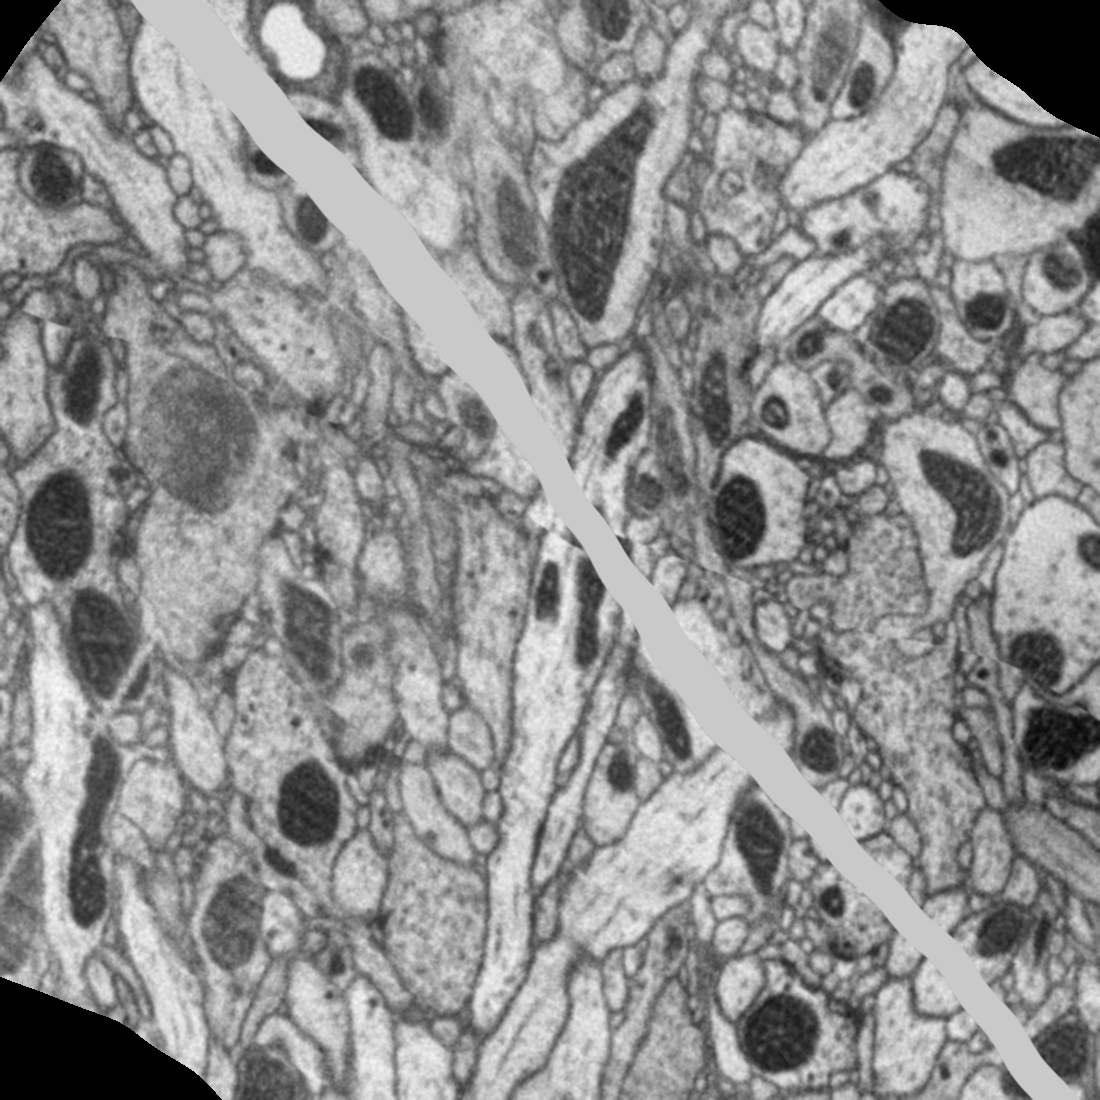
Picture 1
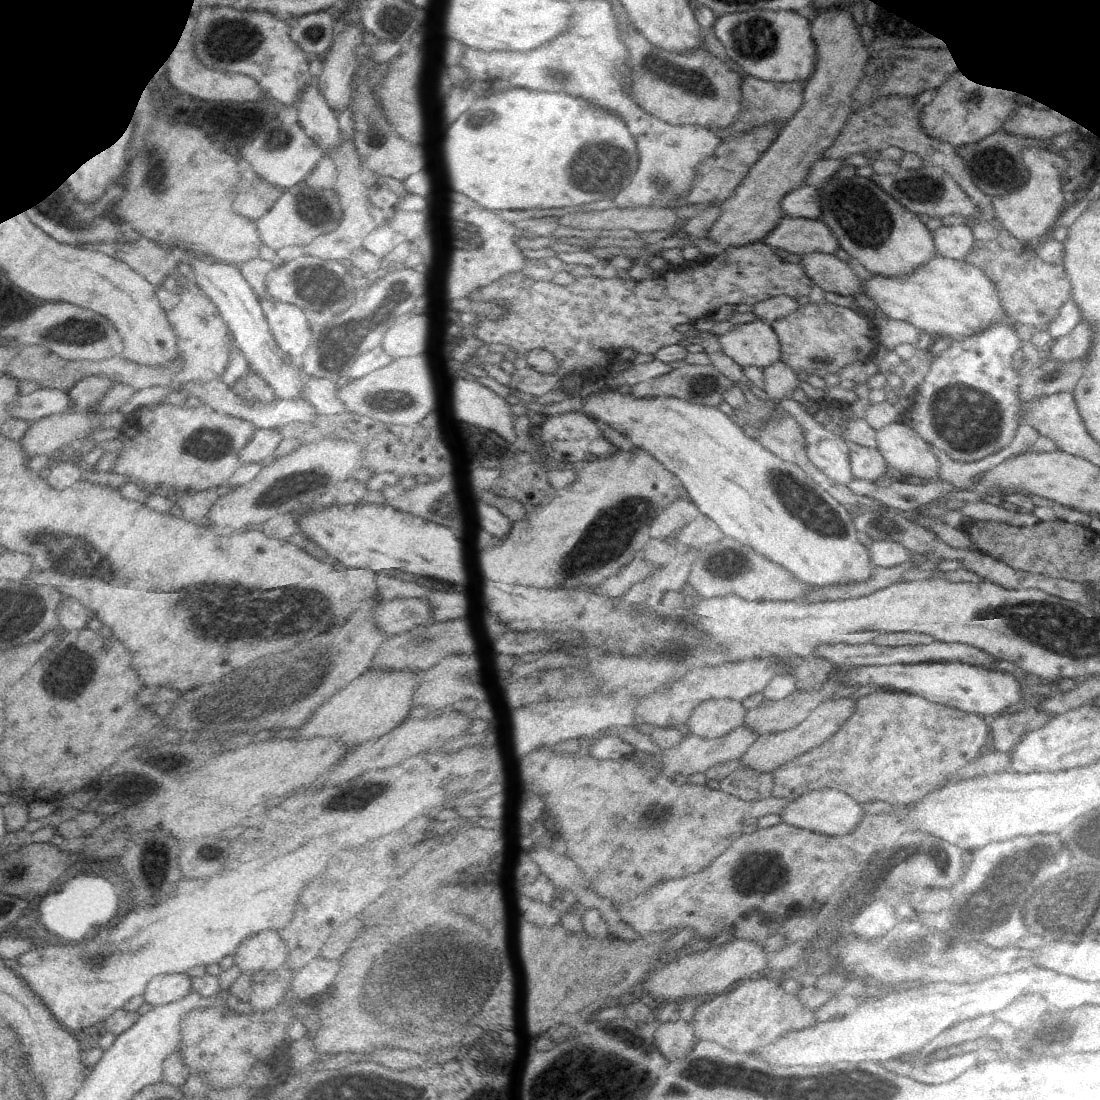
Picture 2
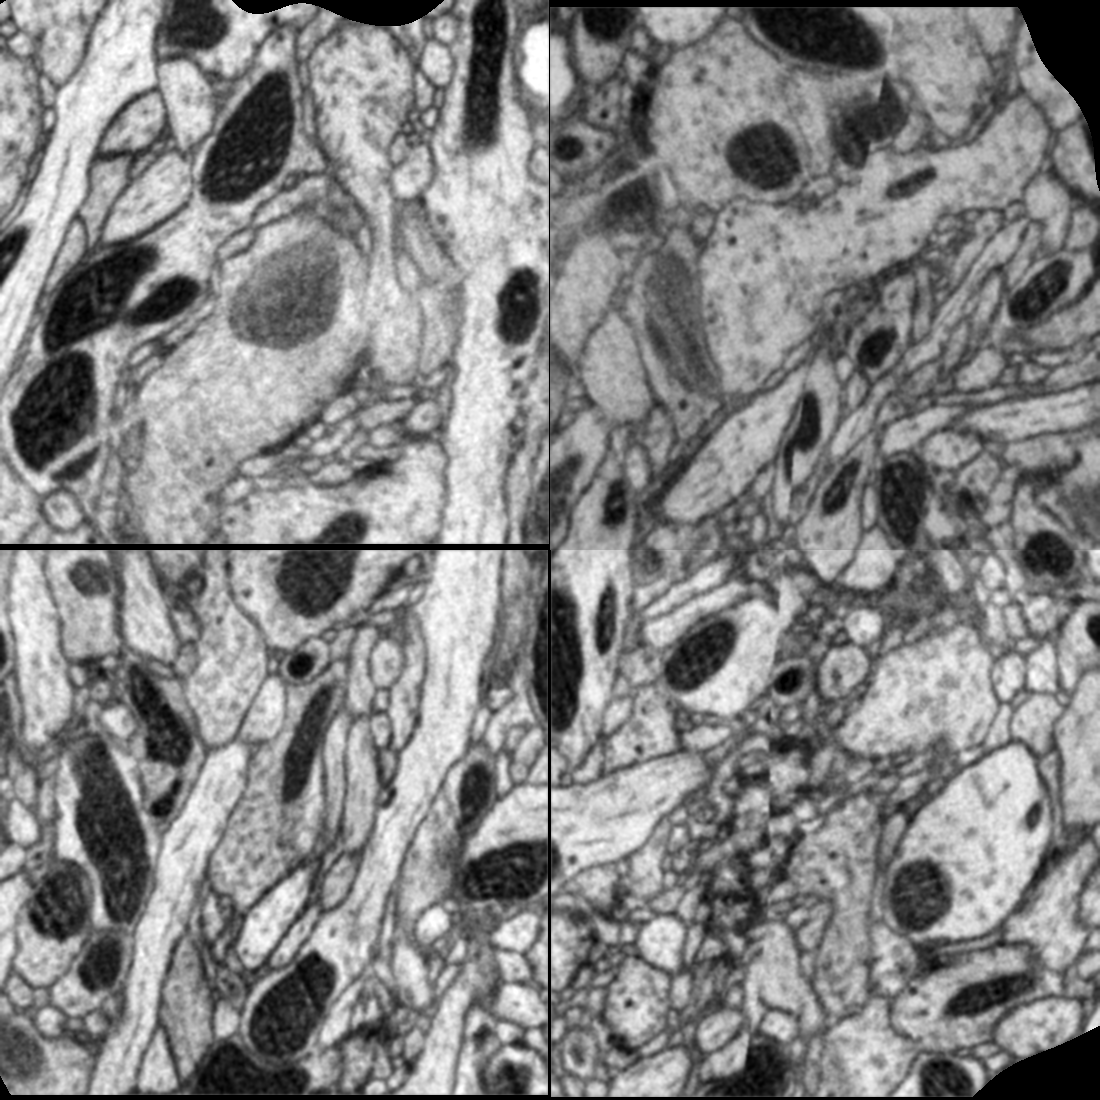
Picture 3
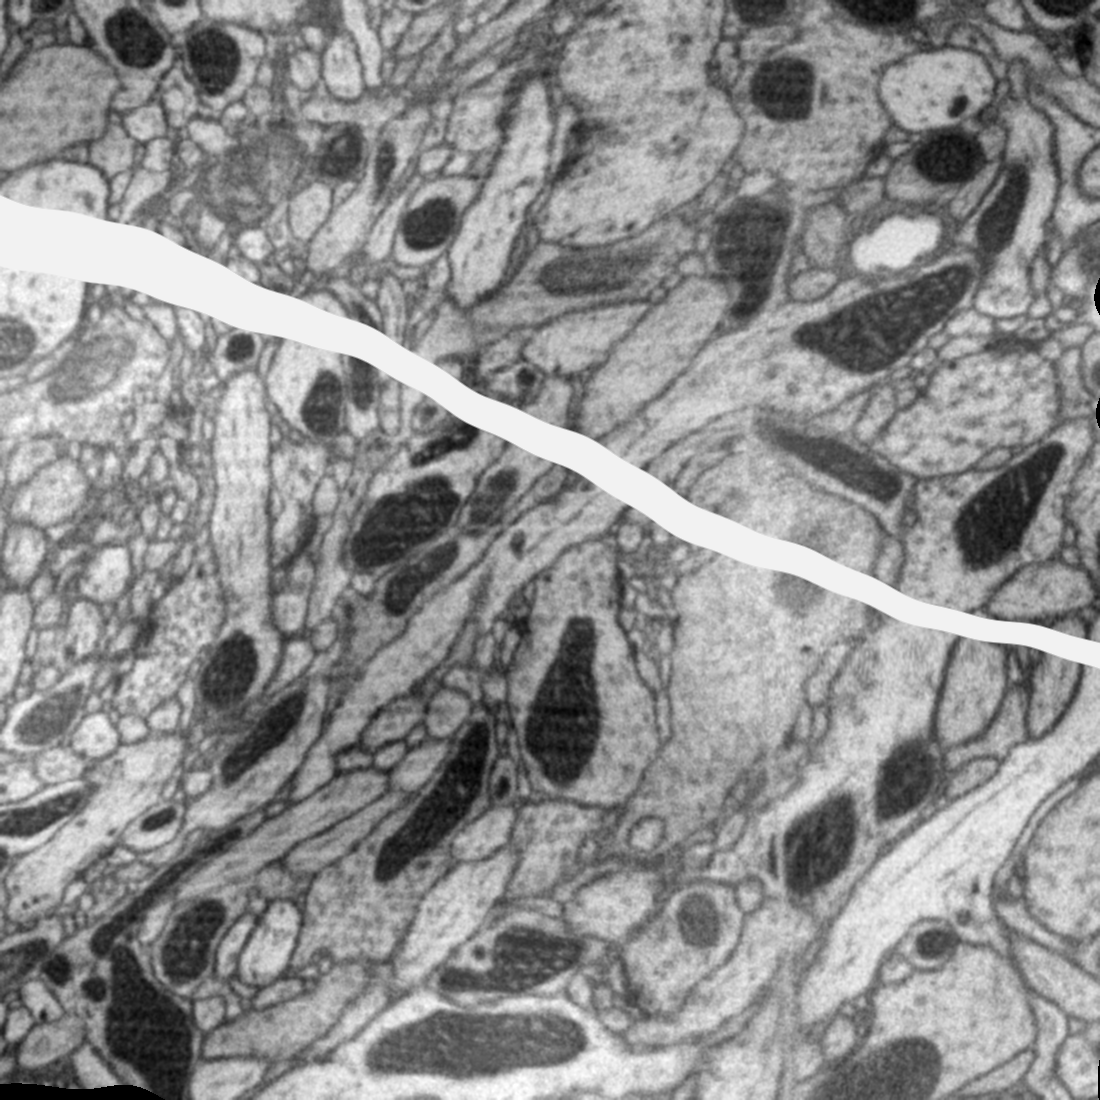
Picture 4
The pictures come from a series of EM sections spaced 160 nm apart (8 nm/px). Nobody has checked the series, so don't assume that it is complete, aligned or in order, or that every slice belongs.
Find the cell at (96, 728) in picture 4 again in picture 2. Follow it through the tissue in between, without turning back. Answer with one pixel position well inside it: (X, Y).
(906, 449)

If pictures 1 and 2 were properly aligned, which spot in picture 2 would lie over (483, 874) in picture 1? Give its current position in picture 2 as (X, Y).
(845, 699)

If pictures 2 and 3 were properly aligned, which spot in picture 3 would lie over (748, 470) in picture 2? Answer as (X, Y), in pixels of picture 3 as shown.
(541, 853)

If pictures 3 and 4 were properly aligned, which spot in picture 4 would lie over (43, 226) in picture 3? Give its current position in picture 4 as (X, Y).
(1009, 795)

